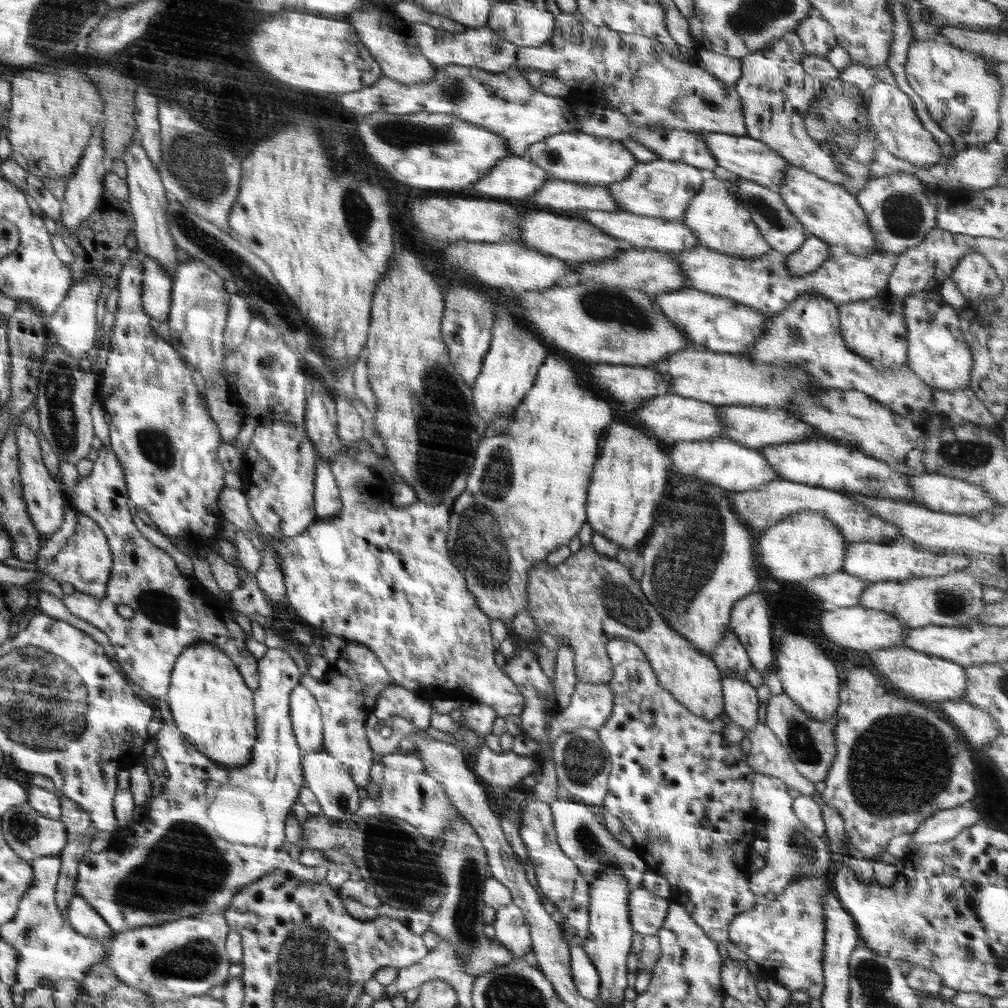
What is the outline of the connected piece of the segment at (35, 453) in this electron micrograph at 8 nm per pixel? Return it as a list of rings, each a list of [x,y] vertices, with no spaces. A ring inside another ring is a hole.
[[[20,422],[16,427],[16,444],[19,446],[19,472],[23,478],[23,498],[24,504],[28,508],[28,514],[32,520],[37,534],[40,537],[49,539],[55,534],[63,524],[65,515],[64,498],[62,491],[65,489],[56,482],[56,479],[50,475],[50,471],[46,468],[41,453],[41,446],[38,437],[28,426]]]

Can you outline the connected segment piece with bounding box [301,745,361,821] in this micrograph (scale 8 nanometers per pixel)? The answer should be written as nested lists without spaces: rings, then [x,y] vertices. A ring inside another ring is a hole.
[[[324,745],[315,754],[305,754],[301,760],[306,787],[320,803],[321,814],[330,819],[344,821],[357,812],[361,802],[358,796],[358,788],[352,781],[346,767],[336,758],[333,758]]]

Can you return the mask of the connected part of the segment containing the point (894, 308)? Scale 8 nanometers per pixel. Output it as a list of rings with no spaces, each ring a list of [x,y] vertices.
[[[884,289],[881,295],[874,296],[866,301],[850,302],[841,305],[839,308],[840,334],[844,337],[844,345],[856,354],[864,355],[870,362],[876,361],[877,364],[889,370],[899,370],[907,365],[907,340],[906,322],[904,322],[904,302],[896,298],[890,289]]]

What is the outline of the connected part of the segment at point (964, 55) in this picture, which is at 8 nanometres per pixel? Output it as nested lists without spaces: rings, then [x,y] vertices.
[[[938,34],[923,42],[913,42],[907,52],[905,74],[912,90],[920,96],[928,109],[930,117],[950,135],[954,148],[962,151],[966,147],[978,143],[987,143],[995,140],[1000,128],[998,106],[1000,98],[1004,96],[1004,85],[998,77],[993,76],[992,68],[998,64],[996,59],[984,57],[980,53],[960,49],[952,45],[948,38]]]

